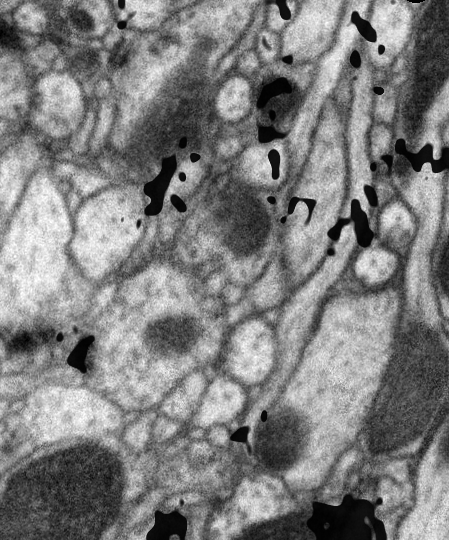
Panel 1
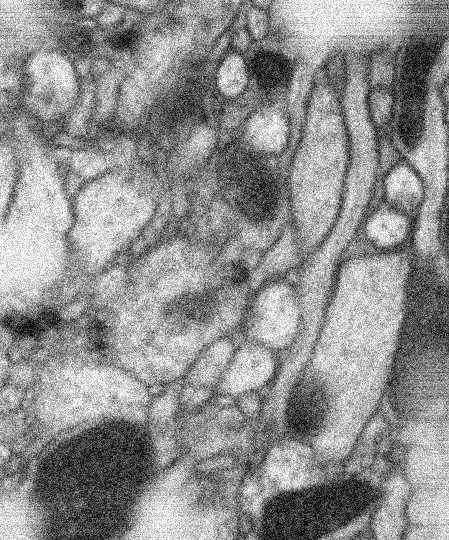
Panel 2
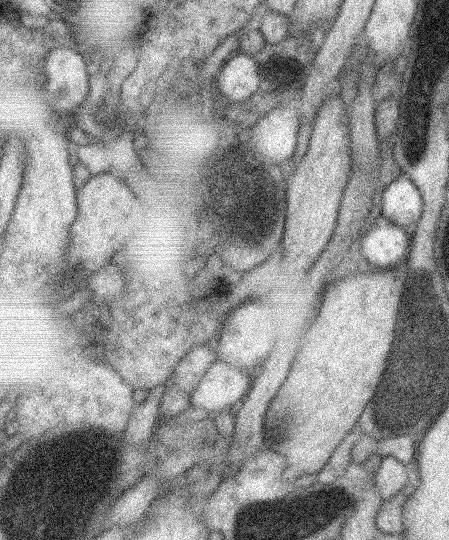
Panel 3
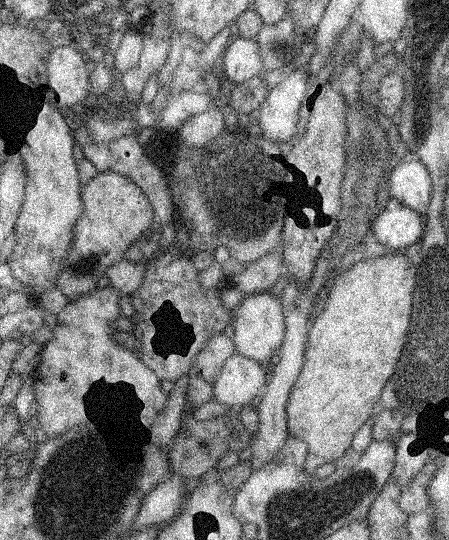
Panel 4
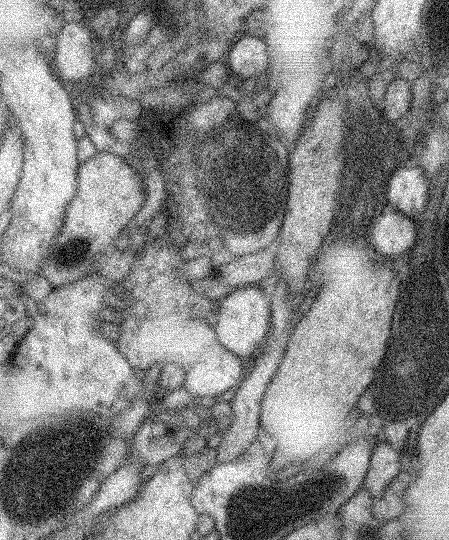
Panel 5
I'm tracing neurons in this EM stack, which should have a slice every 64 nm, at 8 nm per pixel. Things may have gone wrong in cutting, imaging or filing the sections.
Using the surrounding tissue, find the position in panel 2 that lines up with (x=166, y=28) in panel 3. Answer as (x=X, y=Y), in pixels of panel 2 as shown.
(x=166, y=30)

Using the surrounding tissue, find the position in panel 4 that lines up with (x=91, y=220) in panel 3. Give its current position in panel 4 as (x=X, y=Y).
(x=100, y=216)

